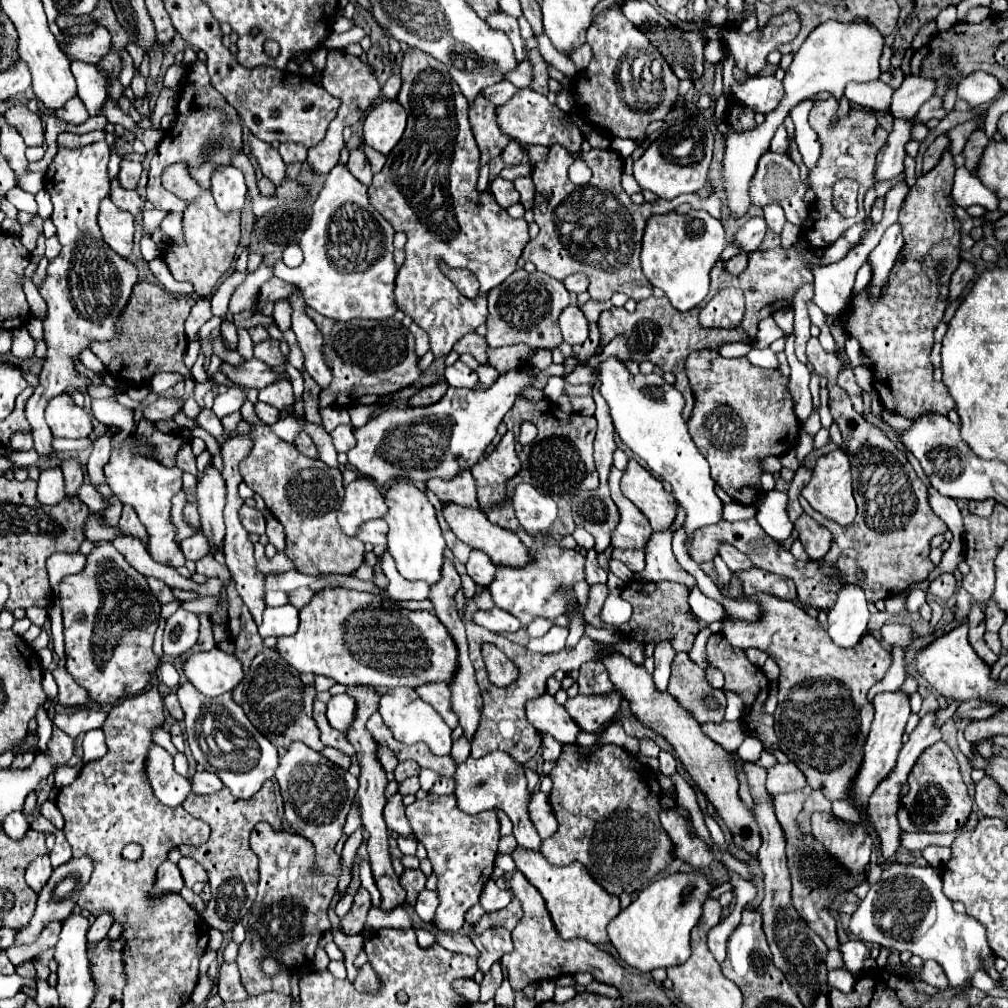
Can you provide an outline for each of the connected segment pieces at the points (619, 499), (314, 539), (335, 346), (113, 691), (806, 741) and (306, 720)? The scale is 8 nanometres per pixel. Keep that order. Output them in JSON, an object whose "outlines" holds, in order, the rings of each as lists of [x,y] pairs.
{"outlines":[[[[611,467],[609,487],[611,487],[611,497],[619,509],[619,523],[617,523],[615,531],[611,533],[611,546],[643,551],[653,529],[651,529],[647,517],[627,497],[623,497],[623,493],[619,489],[619,479],[621,479],[621,471]]],[[[253,425],[253,431],[249,433],[253,439],[253,447],[249,455],[239,463],[243,481],[263,497],[267,509],[279,519],[279,523],[285,527],[285,555],[293,561],[295,571],[305,575],[321,575],[321,573],[339,573],[339,575],[351,575],[363,565],[365,561],[365,547],[359,539],[345,537],[345,533],[339,529],[337,523],[337,511],[343,501],[343,483],[341,483],[341,471],[325,465],[319,459],[309,459],[301,455],[293,443],[285,443],[279,439],[269,425]]],[[[307,307],[305,313],[315,321],[319,331],[323,333],[323,355],[333,371],[333,383],[329,385],[329,389],[321,391],[321,407],[349,407],[355,403],[355,399],[365,393],[385,395],[419,383],[423,375],[423,371],[419,369],[421,357],[417,357],[415,353],[413,333],[403,323],[395,321],[393,317],[387,321],[331,321]]],[[[107,541],[87,555],[87,565],[77,575],[61,579],[59,597],[63,607],[63,633],[67,671],[89,691],[93,703],[119,703],[133,697],[151,681],[161,659],[153,653],[153,635],[161,605],[147,581]]],[[[759,593],[749,599],[761,603],[763,609],[761,621],[757,623],[723,621],[721,633],[737,649],[745,651],[749,647],[755,647],[765,651],[781,667],[779,705],[775,709],[775,733],[779,739],[779,749],[789,757],[789,761],[795,761],[795,765],[799,765],[799,769],[807,773],[807,781],[813,789],[819,789],[831,801],[839,799],[853,803],[855,799],[851,787],[861,767],[863,745],[873,721],[873,709],[871,703],[867,701],[867,691],[875,685],[875,681],[883,679],[883,675],[891,667],[891,655],[881,647],[881,643],[871,633],[867,633],[863,641],[857,643],[855,647],[849,649],[837,647],[827,635],[827,631],[821,629],[817,619],[809,617],[801,607],[797,607],[791,601],[783,601],[767,593]]],[[[231,579],[229,587],[229,623],[227,629],[229,633],[233,633],[233,643],[235,643],[235,657],[243,663],[243,673],[245,677],[241,679],[241,683],[233,689],[233,697],[235,701],[243,707],[245,715],[249,717],[249,721],[263,731],[263,735],[279,749],[279,755],[285,755],[285,751],[289,749],[289,745],[293,741],[301,741],[305,745],[309,745],[313,751],[321,751],[325,745],[319,739],[319,729],[311,717],[313,713],[313,703],[315,703],[315,675],[313,673],[297,673],[295,669],[291,669],[281,655],[263,645],[261,635],[257,633],[257,625],[251,617],[251,613],[247,611],[243,599],[239,597],[237,589],[235,589],[235,581]]]]}

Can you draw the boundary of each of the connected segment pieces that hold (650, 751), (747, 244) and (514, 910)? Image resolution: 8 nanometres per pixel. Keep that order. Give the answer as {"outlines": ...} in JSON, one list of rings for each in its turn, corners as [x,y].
{"outlines":[[[[639,739],[639,743],[641,743],[641,749],[639,751],[645,757],[657,757],[659,751],[661,751],[661,747],[655,741],[651,741],[651,739]]],[[[753,217],[737,231],[733,243],[739,243],[745,253],[753,253],[755,249],[759,249],[761,241],[765,237],[765,231],[767,231],[765,219],[763,217]]],[[[513,899],[513,903],[501,911],[495,911],[495,913],[485,913],[479,923],[473,927],[475,933],[483,933],[487,929],[493,929],[493,927],[505,927],[509,931],[515,929],[515,925],[521,921],[521,905],[517,899]]]]}

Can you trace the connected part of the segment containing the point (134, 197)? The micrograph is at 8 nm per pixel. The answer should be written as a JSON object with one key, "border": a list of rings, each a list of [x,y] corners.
{"border":[[[115,177],[115,179],[111,179],[111,195],[109,197],[119,209],[129,211],[133,215],[135,223],[139,227],[143,227],[143,203],[145,203],[145,199],[135,189],[123,189],[119,179]]]}

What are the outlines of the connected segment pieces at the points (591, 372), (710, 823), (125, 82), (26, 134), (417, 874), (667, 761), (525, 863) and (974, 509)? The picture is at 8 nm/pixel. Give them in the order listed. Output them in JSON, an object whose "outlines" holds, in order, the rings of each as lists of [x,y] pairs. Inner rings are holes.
{"outlines":[[[[579,365],[569,377],[567,377],[567,381],[571,383],[571,385],[591,385],[593,387],[593,383],[595,383],[595,369],[591,369],[591,367],[583,367],[583,365]]],[[[704,814],[704,820],[705,820],[705,824],[711,834],[711,837],[713,838],[715,843],[719,846],[720,851],[722,853],[729,853],[728,845],[726,843],[724,834],[723,834],[720,826],[718,825],[718,823],[714,819],[708,817],[705,814]]],[[[126,49],[121,51],[119,55],[123,61],[123,67],[119,77],[119,81],[124,87],[126,87],[131,84],[136,68],[134,67],[133,60]]],[[[15,105],[5,113],[5,121],[15,127],[27,147],[39,147],[45,143],[43,137],[43,121],[39,115],[31,113],[25,105]]],[[[405,869],[405,873],[401,875],[401,885],[407,891],[407,905],[415,905],[415,897],[419,891],[425,889],[425,881],[427,877],[423,875],[421,869],[413,869],[413,871]]],[[[661,751],[659,761],[661,761],[661,773],[663,773],[663,775],[669,777],[669,775],[675,773],[675,757],[673,757],[669,751]]],[[[515,849],[513,859],[517,863],[517,869],[523,871],[525,877],[543,895],[549,915],[555,923],[555,929],[563,939],[569,941],[581,937],[585,941],[591,941],[593,945],[611,945],[607,935],[607,925],[621,911],[619,897],[609,895],[601,885],[597,885],[587,873],[587,869],[583,869],[583,865],[571,863],[567,867],[555,867],[547,863],[547,859],[541,853],[531,853],[529,849]]],[[[985,499],[985,501],[969,501],[969,511],[977,517],[989,517],[995,507],[995,501]]]]}

